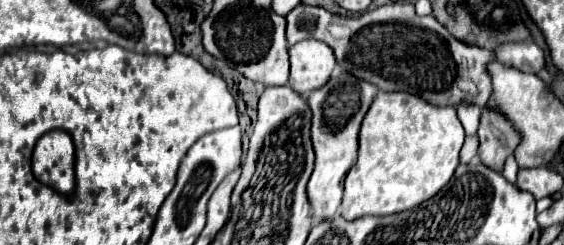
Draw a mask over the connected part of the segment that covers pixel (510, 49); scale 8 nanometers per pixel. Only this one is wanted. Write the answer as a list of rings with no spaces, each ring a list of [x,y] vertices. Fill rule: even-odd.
[[[533,41],[527,43],[503,43],[495,49],[497,61],[509,63],[525,73],[539,73],[545,67],[545,53]]]

